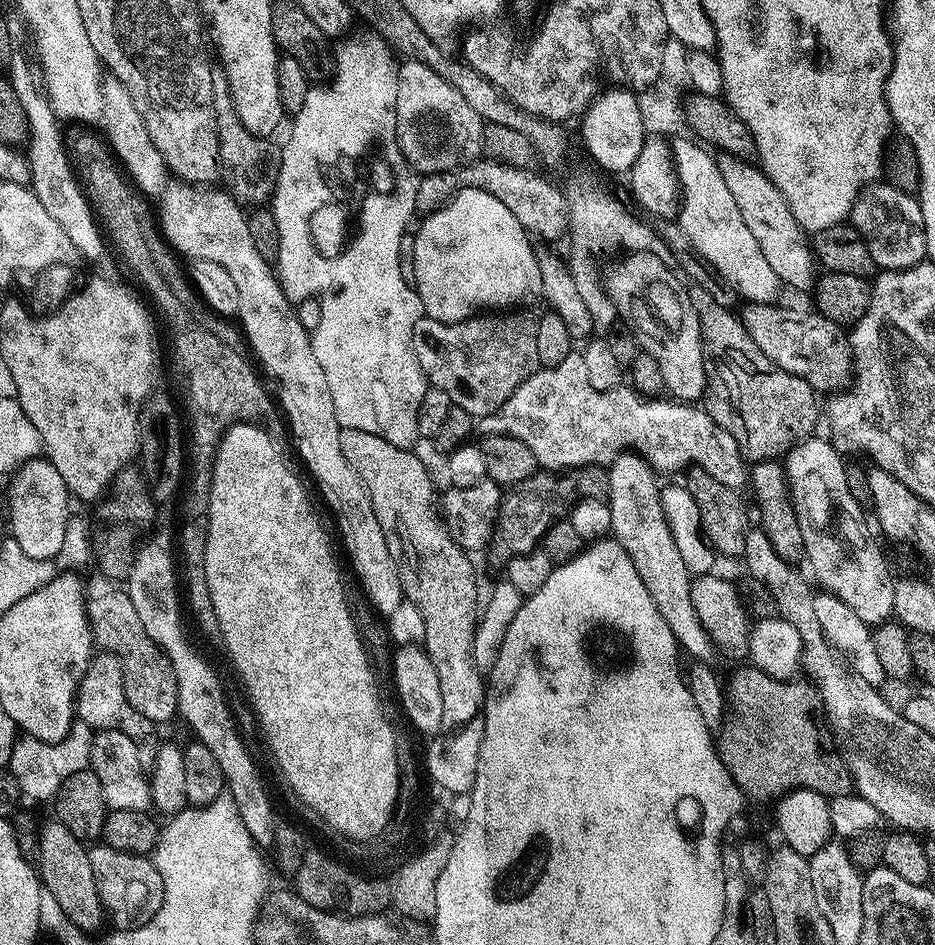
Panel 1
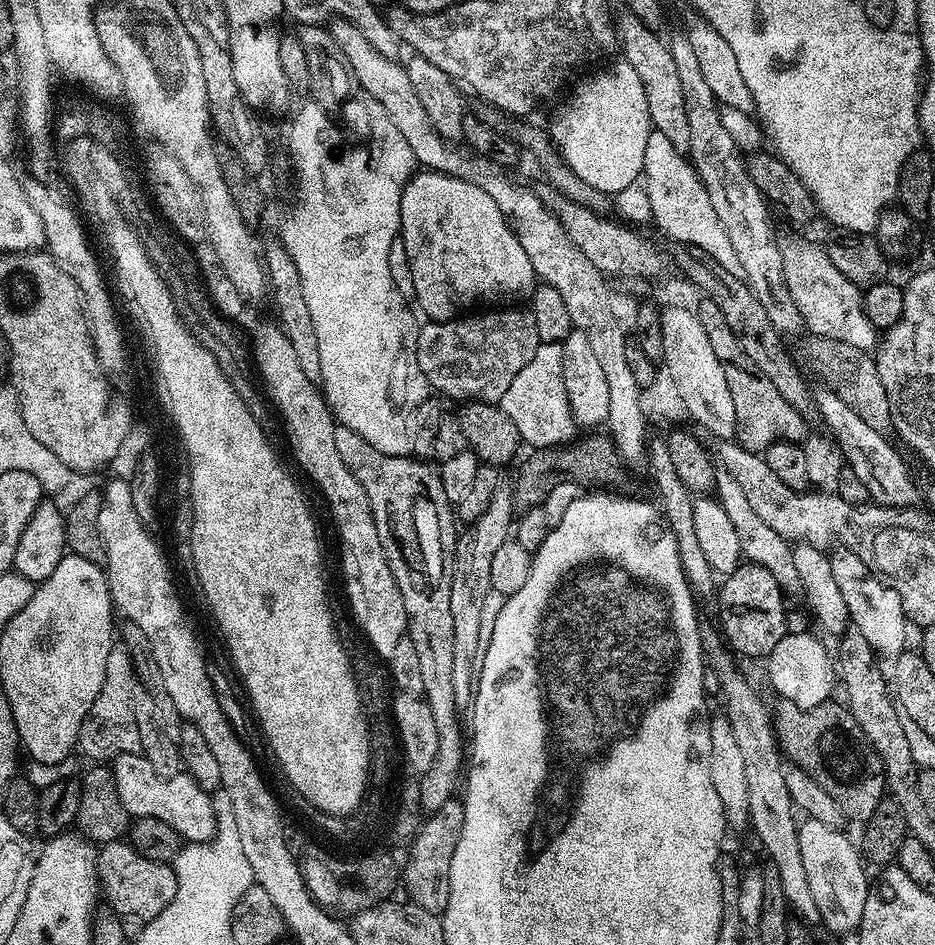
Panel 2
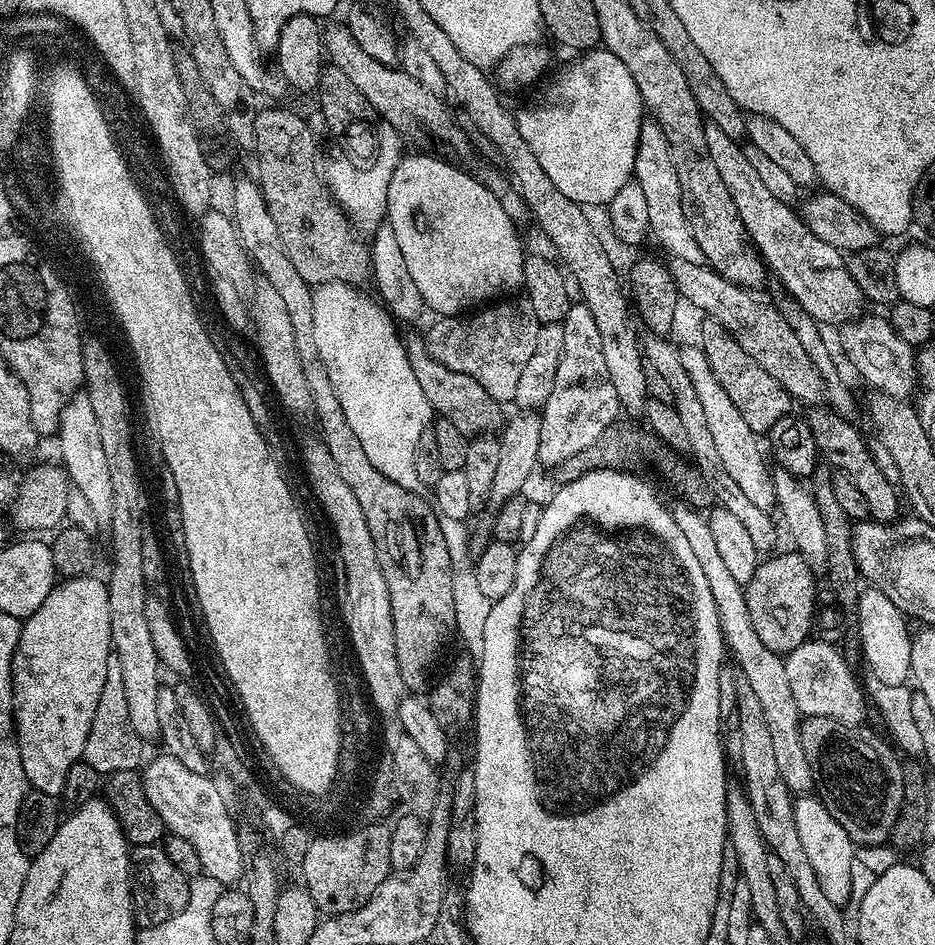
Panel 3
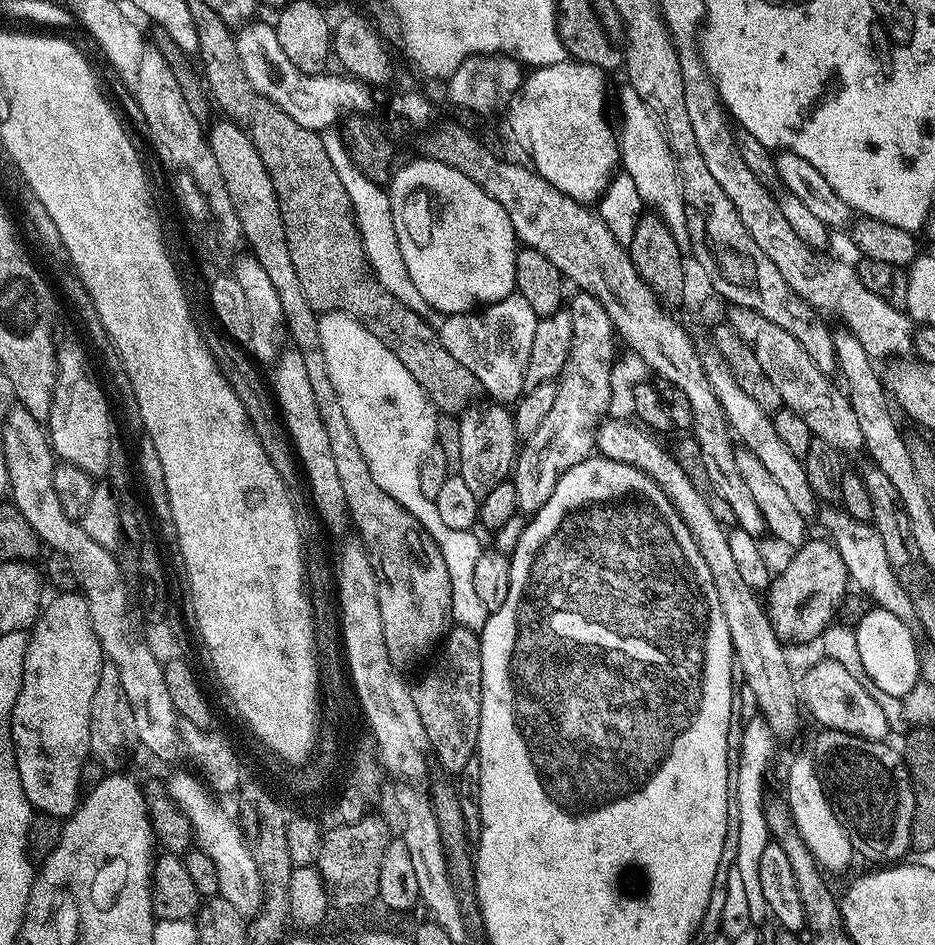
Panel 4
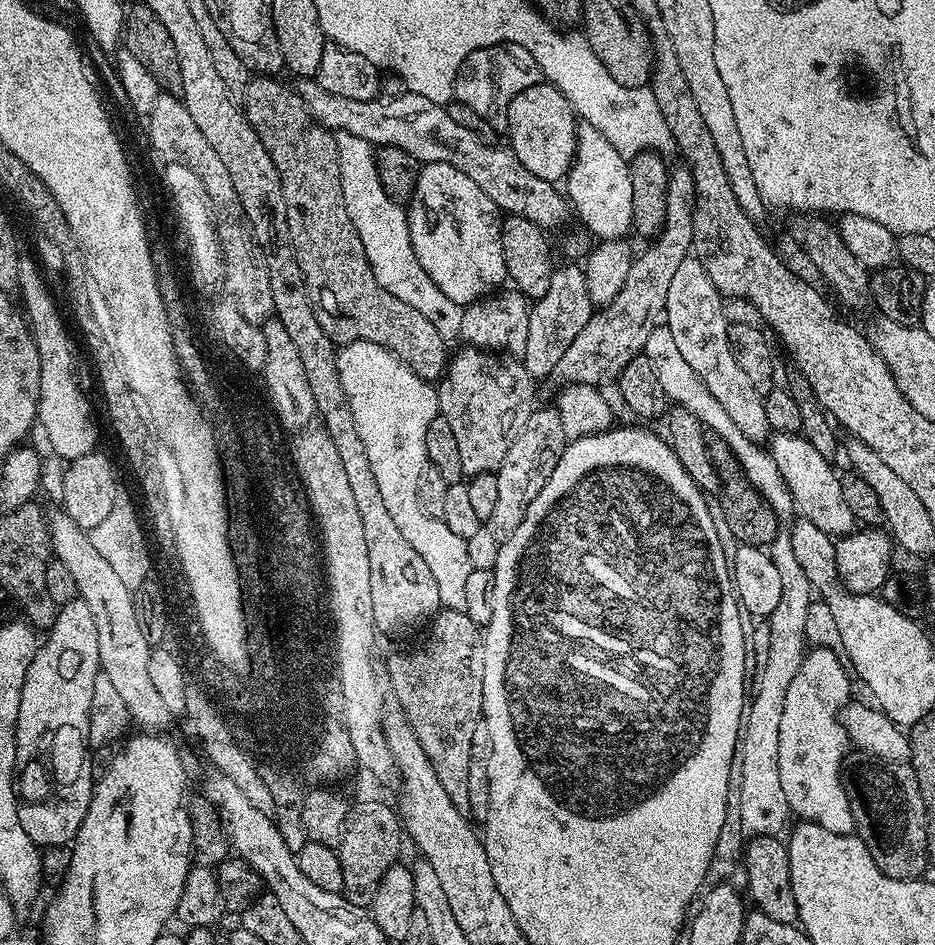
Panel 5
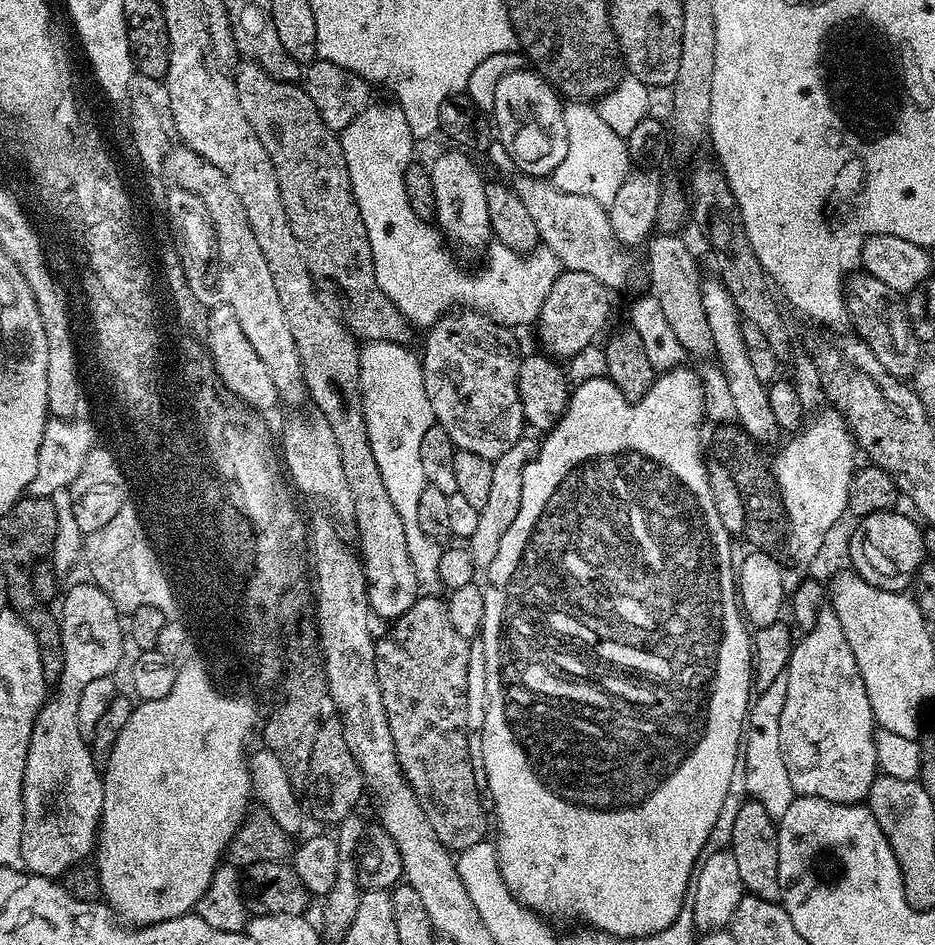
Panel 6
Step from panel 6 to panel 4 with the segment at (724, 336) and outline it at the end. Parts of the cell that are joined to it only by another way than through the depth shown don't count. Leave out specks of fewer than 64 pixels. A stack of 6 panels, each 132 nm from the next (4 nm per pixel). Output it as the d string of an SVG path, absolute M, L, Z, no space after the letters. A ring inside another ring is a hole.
M824 507L826 508L820 508L818 512L820 524L828 531L825 532L827 539L832 541L838 554L842 554L842 562L846 562L849 581L859 591L871 596L875 607L884 608L890 614L894 614L903 624L915 625L914 604L910 602L906 590L902 590L902 582L894 578L894 570L890 566L890 561L886 559L886 545L882 543L882 538L878 538L878 530L872 527L869 521L854 518L845 512L843 507Z

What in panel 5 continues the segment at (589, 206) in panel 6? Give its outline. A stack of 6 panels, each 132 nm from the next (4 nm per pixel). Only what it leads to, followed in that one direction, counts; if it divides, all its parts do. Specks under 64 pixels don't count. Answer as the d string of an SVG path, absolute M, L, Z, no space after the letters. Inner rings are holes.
M312 78L301 79L298 91L308 112L322 127L333 133L358 134L358 138L366 138L373 146L398 146L398 150L406 150L406 154L419 160L421 165L454 166L454 170L462 170L466 178L482 186L482 194L486 194L501 213L521 216L545 230L551 230L559 220L566 219L568 212L570 216L569 201L561 189L560 192L556 189L559 187L553 181L530 174L530 170L518 162L511 147L500 148L499 143L483 144L478 134L470 134L466 126L458 126L458 122L450 118L445 105L430 102L430 98L422 98L422 94L405 91L404 96L396 96L393 100L338 98L338 94L322 90Z

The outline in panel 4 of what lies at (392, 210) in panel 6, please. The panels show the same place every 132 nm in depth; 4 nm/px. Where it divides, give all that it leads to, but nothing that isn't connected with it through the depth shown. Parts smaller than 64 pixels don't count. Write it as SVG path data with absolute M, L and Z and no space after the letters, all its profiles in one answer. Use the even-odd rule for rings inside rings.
M339 127L325 128L320 137L334 171L338 173L338 178L342 178L342 186L346 186L346 194L352 203L352 213L356 215L356 228L366 250L368 265L372 268L406 268L402 249L398 246L398 234L394 234L394 214L390 210L387 191L381 185L370 182L370 178L366 178L366 174L358 170L348 153L348 147L344 145L344 137Z

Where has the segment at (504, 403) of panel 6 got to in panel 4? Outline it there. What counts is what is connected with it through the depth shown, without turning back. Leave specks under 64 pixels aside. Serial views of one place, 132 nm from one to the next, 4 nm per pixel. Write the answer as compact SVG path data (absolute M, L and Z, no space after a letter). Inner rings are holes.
M484 398L481 404L468 404L458 416L462 430L462 458L458 475L477 498L484 497L490 490L494 490L494 486L509 479L516 462L518 435L513 413L504 408L507 407L503 403Z

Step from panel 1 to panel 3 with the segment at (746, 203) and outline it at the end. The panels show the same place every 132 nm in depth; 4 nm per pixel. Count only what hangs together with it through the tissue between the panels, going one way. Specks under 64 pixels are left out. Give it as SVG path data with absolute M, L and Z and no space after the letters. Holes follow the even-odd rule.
M863 316L856 318L861 320L853 319L839 329L840 344L844 347L849 362L856 367L857 374L871 385L871 389L885 392L899 400L908 400L911 392L915 393L918 388L917 353L913 345L898 338L898 334L885 317L883 320L880 316Z

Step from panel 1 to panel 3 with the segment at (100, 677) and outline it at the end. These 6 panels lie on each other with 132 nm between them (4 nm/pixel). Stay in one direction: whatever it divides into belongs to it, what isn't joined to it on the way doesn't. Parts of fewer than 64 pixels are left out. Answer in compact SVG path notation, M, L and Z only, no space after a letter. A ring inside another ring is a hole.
M111 655L106 662L106 682L102 686L102 695L98 698L98 710L94 710L94 718L90 722L90 734L86 738L83 763L94 766L94 770L101 774L131 768L139 769L145 759L144 748L145 741L140 740L138 734L134 734L134 726L130 726L126 690L122 690L122 666L118 666L118 658Z

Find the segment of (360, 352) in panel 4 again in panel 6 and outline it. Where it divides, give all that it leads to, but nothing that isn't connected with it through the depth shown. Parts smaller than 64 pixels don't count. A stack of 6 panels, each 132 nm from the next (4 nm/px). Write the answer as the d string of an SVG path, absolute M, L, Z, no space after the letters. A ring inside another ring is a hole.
M373 340L360 348L360 397L366 418L366 430L370 434L370 450L374 450L374 462L382 473L382 482L394 502L394 510L402 517L406 530L406 550L410 550L410 562L414 566L417 585L432 590L440 584L439 560L442 548L428 537L418 522L418 502L425 488L422 474L422 437L434 427L430 410L430 398L426 398L424 365L421 357L412 353L411 347L391 344L388 340Z

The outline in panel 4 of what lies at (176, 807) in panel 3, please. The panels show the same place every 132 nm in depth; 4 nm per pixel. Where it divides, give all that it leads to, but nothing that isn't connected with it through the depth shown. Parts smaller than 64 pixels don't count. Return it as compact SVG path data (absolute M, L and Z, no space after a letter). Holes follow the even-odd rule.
M176 772L172 777L167 777L166 787L180 809L190 818L192 829L196 834L195 847L199 851L210 854L214 858L214 866L218 866L218 886L220 897L238 914L245 918L257 916L264 902L264 884L255 864L253 849L248 848L244 841L245 833L232 825L229 817L219 816L214 805L208 801L208 796L184 772Z

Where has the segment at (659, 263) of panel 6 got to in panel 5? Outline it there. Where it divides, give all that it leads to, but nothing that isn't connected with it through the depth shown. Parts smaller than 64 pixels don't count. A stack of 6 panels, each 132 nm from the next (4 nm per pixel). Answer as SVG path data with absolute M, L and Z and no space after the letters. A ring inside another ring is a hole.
M689 258L674 270L674 279L670 281L670 291L666 294L666 306L663 319L670 334L674 334L674 343L682 353L682 358L690 365L690 370L702 378L706 390L714 394L715 400L730 414L730 418L754 443L763 445L769 439L770 429L766 422L764 396L754 390L748 376L738 366L738 358L734 358L734 350L730 346L728 326L730 317L724 313L725 297L710 282L710 274L702 266L702 262Z

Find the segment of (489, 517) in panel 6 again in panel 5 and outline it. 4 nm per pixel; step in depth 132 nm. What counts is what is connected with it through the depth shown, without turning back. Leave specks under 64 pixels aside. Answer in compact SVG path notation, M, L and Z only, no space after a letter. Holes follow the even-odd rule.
M537 407L530 414L530 418L526 418L526 426L522 426L510 450L506 450L506 458L502 458L502 466L495 471L498 478L498 499L497 504L494 505L494 514L490 514L486 524L491 528L496 540L499 542L508 540L510 534L518 530L522 518L526 518L526 510L530 502L538 498L550 474L554 474L554 466L558 466L562 458L565 443L562 418L555 407Z

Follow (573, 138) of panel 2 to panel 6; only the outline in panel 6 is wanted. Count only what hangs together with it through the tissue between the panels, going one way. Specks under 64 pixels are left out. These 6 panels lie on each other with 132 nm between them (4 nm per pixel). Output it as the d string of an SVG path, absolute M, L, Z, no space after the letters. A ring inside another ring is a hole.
M535 70L508 73L501 78L494 89L494 104L490 116L494 121L498 144L508 151L509 158L520 167L519 171L526 176L551 177L555 168L566 156L567 146L566 104L555 87Z

